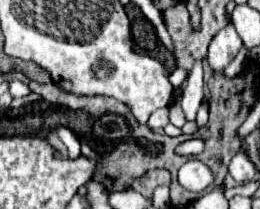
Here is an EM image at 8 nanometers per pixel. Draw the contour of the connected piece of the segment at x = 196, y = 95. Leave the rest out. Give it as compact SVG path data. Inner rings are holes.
M196 63L196 67L192 67L192 73L188 77L188 85L184 87L182 99L180 99L180 105L182 105L182 111L186 115L186 121L196 121L196 113L198 113L200 103L204 99L202 87L204 87L202 63Z

